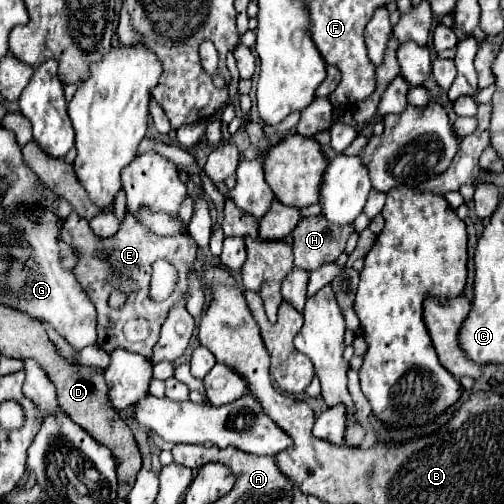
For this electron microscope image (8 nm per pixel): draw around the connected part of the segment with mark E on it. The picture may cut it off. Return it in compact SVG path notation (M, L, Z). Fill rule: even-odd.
M72 212L64 220L62 228L62 240L70 244L76 250L78 264L74 266L74 276L82 284L84 292L92 300L92 304L98 310L98 346L106 352L114 348L126 348L130 352L142 354L146 358L152 358L154 344L158 342L162 322L170 310L170 306L180 298L180 294L188 292L186 286L186 270L190 264L190 258L196 256L198 244L188 236L150 236L146 228L142 228L130 214L122 222L118 234L110 238L98 238L88 222ZM156 260L168 260L178 270L178 282L174 292L166 300L152 300L150 298L150 278L152 278L152 264ZM120 288L126 290L128 300L122 308L112 308L108 304L110 294Z

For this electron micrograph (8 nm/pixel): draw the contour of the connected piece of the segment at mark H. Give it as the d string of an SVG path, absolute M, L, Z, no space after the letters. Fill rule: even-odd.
M324 216L300 218L292 230L294 266L304 272L314 272L322 264L334 262L346 248L352 226L328 222Z

